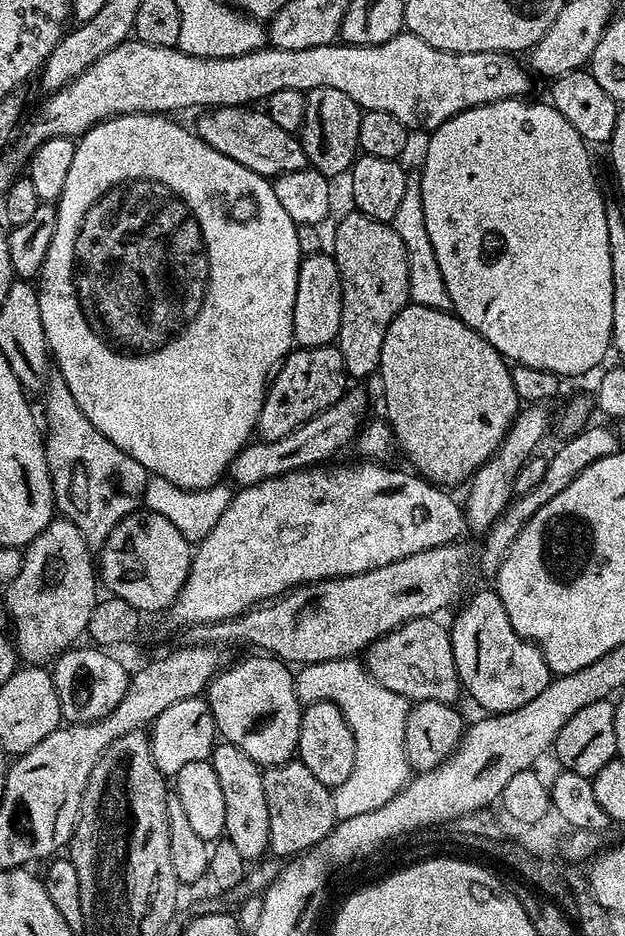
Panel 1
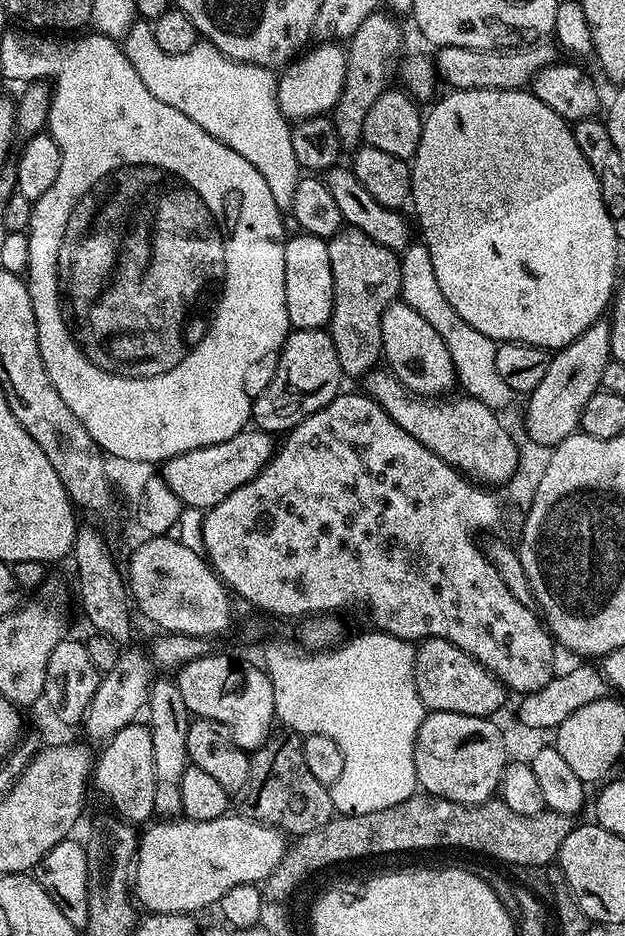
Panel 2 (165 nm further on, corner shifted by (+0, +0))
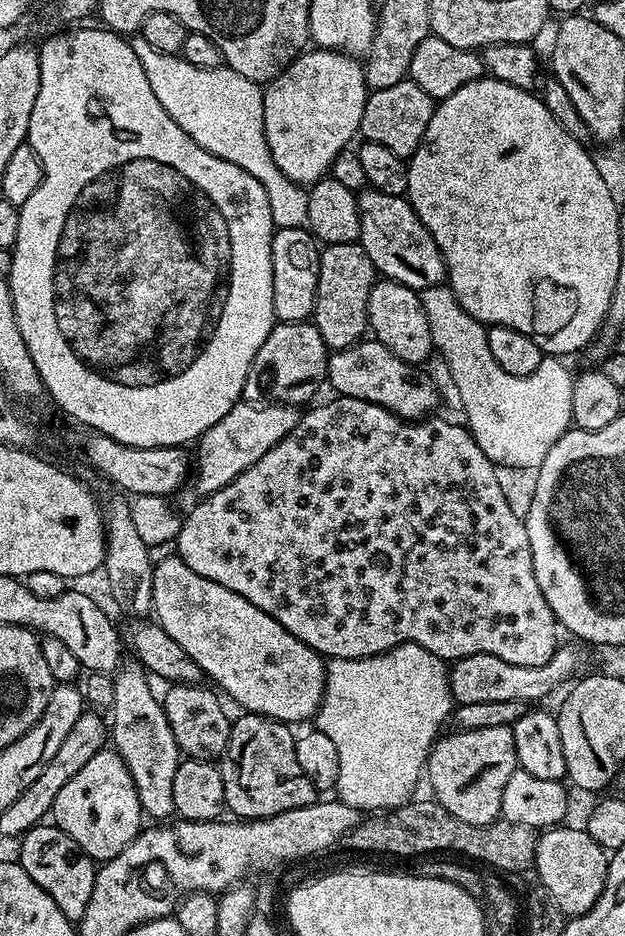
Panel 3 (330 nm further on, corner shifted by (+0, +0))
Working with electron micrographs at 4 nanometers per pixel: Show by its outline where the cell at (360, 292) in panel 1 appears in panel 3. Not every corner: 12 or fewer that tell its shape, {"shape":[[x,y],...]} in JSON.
{"shape":[[359,242],[321,247],[310,320],[329,350],[369,331],[377,270]]}

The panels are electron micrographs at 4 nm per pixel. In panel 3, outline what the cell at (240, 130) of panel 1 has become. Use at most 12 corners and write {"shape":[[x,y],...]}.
{"shape":[[365,187],[358,242],[383,279],[445,283],[444,259],[404,196]]}

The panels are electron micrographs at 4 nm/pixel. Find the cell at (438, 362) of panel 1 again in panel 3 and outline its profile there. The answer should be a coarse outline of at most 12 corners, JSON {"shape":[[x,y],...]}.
{"shape":[[377,279],[368,327],[374,339],[420,366],[433,355],[419,291]]}

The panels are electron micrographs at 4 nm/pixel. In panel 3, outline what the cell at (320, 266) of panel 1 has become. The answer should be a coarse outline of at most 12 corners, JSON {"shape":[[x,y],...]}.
{"shape":[[308,228],[272,233],[274,314],[307,321],[321,245]]}

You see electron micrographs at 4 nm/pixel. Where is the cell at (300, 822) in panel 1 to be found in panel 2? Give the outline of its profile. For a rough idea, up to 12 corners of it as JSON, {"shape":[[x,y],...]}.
{"shape":[[299,732],[251,753],[248,819],[292,838],[334,815]]}

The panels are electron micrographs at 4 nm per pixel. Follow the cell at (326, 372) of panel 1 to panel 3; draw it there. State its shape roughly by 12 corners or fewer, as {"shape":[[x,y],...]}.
{"shape":[[277,322],[256,355],[282,404],[325,383],[330,350],[316,325]]}

